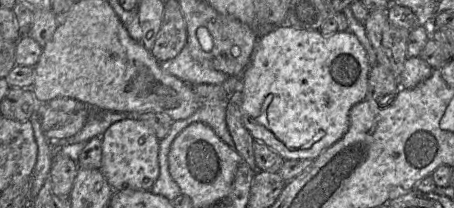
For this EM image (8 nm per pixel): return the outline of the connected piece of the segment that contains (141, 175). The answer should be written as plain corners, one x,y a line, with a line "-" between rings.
126,118
113,123
102,137
101,172
115,191
150,191
159,177
159,143
153,129
145,122

